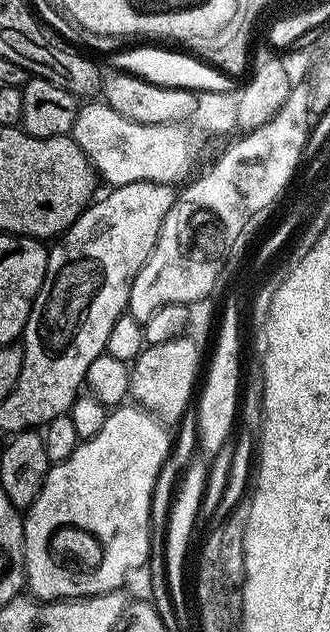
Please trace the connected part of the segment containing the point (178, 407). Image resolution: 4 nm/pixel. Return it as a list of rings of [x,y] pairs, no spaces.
[[[178,339],[142,348],[129,369],[129,396],[137,399],[134,401],[161,424],[176,425],[194,399],[199,384],[197,367],[201,364],[200,354],[199,347],[194,343],[182,343]]]

